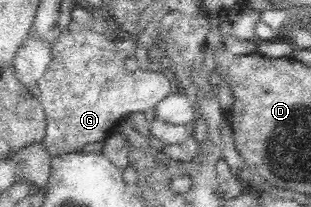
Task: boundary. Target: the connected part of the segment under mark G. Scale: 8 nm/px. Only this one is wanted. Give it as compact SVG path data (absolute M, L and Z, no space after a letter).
M71 20L66 28L61 28L61 35L52 46L49 67L35 84L41 91L39 100L46 116L46 133L41 143L52 158L68 152L81 151L88 144L106 139L130 114L147 112L172 94L172 83L162 70L151 72L138 69L129 72L124 66L124 58L115 50L115 41L107 40L103 35Z

